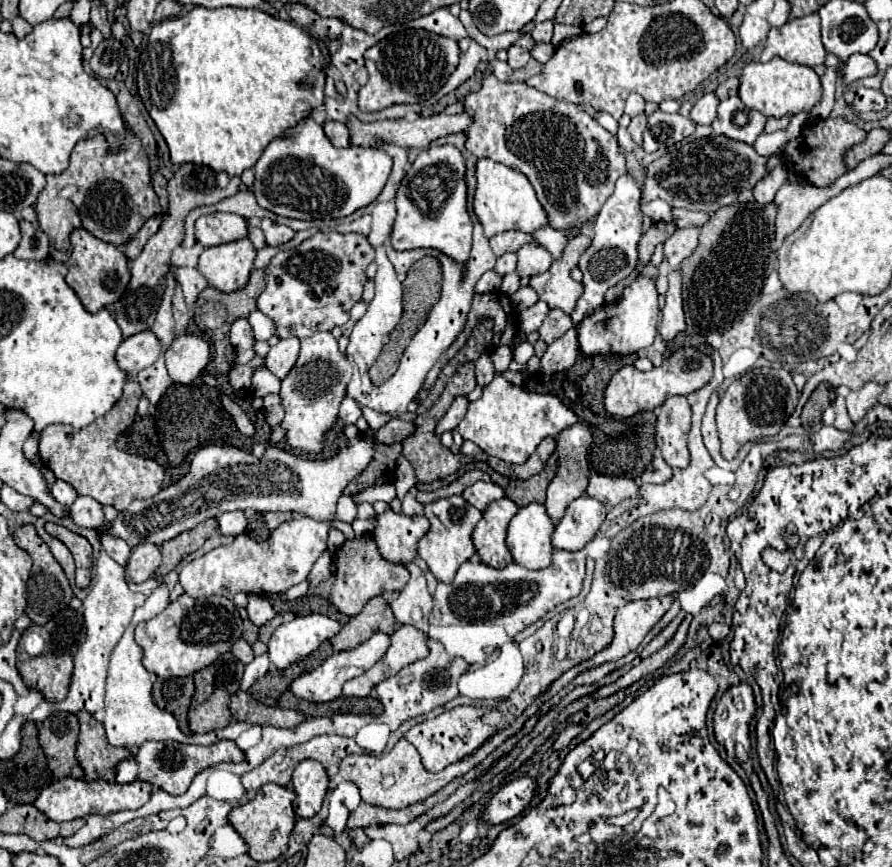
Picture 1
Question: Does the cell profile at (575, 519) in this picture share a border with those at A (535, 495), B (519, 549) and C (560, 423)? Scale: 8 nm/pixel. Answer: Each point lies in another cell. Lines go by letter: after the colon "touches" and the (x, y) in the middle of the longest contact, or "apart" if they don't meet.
A: apart
B: touches (551, 537)
C: apart

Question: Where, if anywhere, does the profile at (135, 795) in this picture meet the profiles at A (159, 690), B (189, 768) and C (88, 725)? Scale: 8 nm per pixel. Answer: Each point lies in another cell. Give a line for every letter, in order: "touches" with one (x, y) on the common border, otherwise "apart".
A: apart
B: touches (136, 780)
C: touches (99, 779)

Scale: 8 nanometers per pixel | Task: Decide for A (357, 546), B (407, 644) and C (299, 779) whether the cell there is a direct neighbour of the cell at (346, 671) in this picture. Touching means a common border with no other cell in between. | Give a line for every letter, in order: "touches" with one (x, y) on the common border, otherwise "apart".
A: apart
B: touches (369, 668)
C: apart

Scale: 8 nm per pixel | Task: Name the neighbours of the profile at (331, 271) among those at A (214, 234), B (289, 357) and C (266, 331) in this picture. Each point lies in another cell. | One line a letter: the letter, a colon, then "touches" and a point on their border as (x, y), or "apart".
A: apart
B: touches (291, 336)
C: touches (270, 318)

